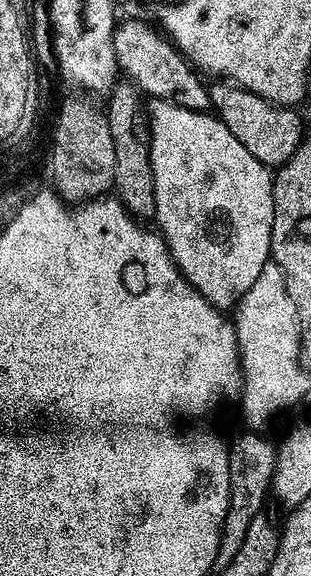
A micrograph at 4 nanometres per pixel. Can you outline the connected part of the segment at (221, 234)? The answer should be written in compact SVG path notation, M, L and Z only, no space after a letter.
M152 99L147 102L146 116L148 118L148 140L152 142L150 147L150 163L154 171L154 214L155 228L161 237L164 238L172 262L180 268L180 273L187 279L199 293L207 299L211 305L221 311L228 311L235 307L246 291L254 284L254 279L261 274L263 265L270 261L272 251L272 228L274 227L274 191L272 190L273 170L269 166L258 163L238 139L234 139L234 134L226 123L222 123L219 117L211 112L205 111L195 113L186 107L176 105L172 101L159 101Z

